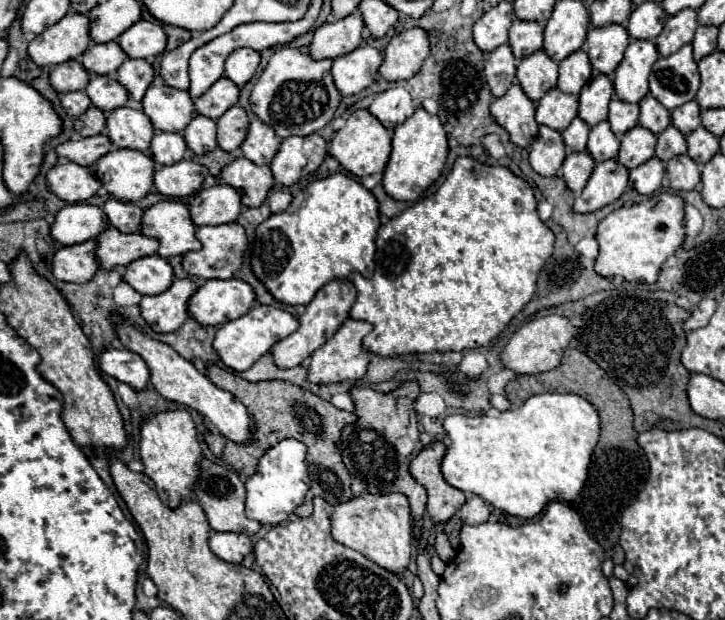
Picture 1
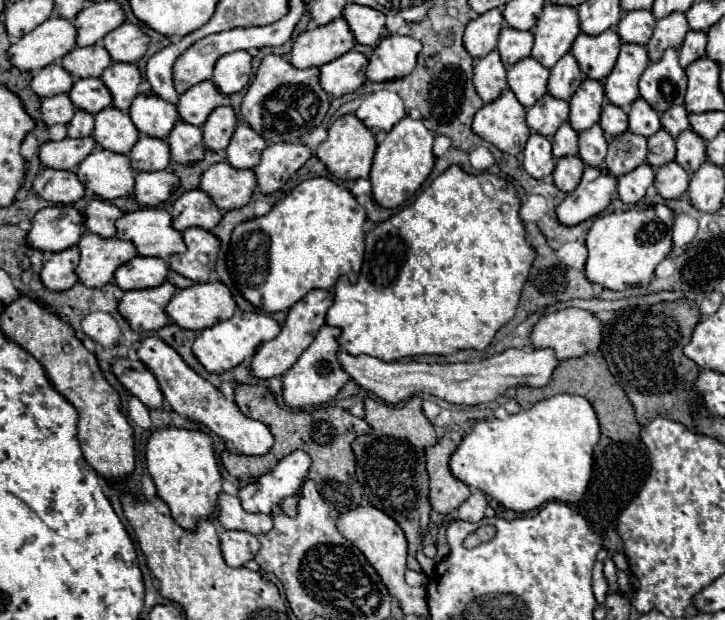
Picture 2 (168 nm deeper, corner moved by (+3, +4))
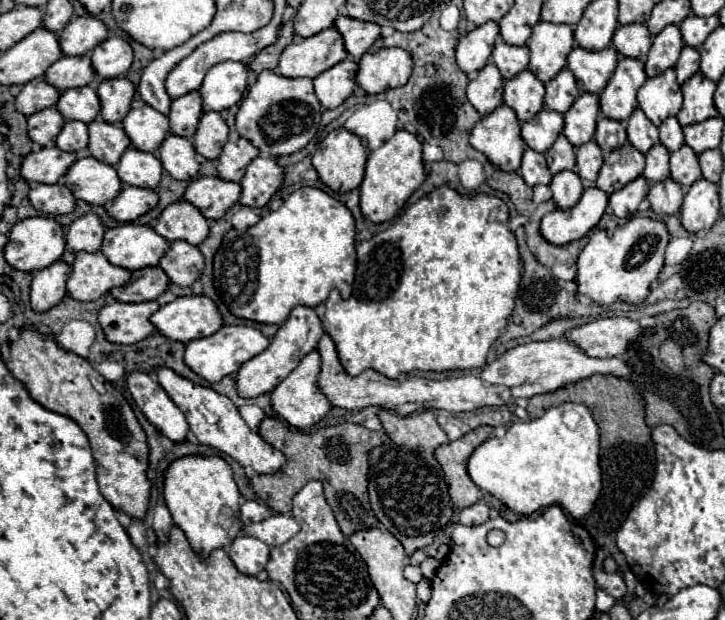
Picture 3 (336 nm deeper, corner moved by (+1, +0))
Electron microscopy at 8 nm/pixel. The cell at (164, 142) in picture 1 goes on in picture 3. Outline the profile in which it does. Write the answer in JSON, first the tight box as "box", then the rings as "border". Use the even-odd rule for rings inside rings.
{"box":[116,146,162,188],"border":[[[134,146],[122,154],[116,170],[120,180],[130,186],[156,188],[162,178],[162,162],[158,162],[158,156],[152,152],[142,152]]]}

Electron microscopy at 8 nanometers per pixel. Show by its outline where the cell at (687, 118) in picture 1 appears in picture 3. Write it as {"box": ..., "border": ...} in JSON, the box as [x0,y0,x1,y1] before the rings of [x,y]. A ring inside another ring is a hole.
{"box":[660,116,684,152],"border":[[[674,116],[666,118],[666,122],[660,124],[660,144],[664,144],[670,152],[678,150],[684,144],[682,126],[678,124],[678,120]]]}

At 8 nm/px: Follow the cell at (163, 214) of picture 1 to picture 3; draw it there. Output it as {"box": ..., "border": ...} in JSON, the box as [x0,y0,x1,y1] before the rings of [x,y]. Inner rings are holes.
{"box":[102,222,170,270],"border":[[[128,222],[106,230],[102,254],[116,266],[138,270],[156,266],[168,246],[170,242],[166,242],[166,238],[162,238],[154,228]]]}

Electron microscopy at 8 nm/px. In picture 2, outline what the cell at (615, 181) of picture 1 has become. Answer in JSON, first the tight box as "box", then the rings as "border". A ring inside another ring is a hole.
{"box":[556,166,616,226],"border":[[[588,166],[578,188],[558,204],[556,218],[562,226],[576,226],[606,210],[614,192],[616,178],[612,178],[604,166]]]}

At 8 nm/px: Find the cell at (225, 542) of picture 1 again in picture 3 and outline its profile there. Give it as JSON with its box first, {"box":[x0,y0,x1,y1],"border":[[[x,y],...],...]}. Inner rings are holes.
{"box":[228,536,270,576],"border":[[[238,536],[228,548],[228,556],[242,574],[256,576],[268,562],[270,546],[252,536]]]}

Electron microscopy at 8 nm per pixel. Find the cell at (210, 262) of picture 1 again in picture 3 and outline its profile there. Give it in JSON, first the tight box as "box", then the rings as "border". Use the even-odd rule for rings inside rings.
{"box":[160,242,204,286],"border":[[[172,242],[166,256],[160,260],[162,270],[168,274],[170,282],[178,286],[192,286],[194,280],[202,276],[204,258],[198,246],[190,246],[188,242]]]}

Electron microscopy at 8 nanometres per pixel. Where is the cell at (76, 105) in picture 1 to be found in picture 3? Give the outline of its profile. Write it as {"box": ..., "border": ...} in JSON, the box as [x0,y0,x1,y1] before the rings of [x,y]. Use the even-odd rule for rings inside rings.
{"box":[28,106,64,146],"border":[[[50,106],[46,110],[40,110],[38,114],[32,114],[28,118],[28,136],[40,144],[46,146],[52,138],[58,136],[58,132],[64,126],[64,118],[62,114],[58,114],[56,106]]]}

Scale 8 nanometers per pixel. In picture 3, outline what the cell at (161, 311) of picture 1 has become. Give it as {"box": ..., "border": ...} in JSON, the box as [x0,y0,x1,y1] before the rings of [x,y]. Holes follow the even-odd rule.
{"box":[98,300,160,344],"border":[[[158,300],[150,302],[110,302],[100,314],[98,322],[102,324],[106,338],[116,344],[136,344],[142,338],[148,338],[154,332],[150,316],[160,308]]]}

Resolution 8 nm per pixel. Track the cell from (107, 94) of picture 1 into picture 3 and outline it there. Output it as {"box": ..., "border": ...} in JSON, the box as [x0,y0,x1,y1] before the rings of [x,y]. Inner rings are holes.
{"box":[56,86,102,124],"border":[[[90,86],[84,88],[70,88],[62,92],[56,108],[66,120],[80,120],[90,124],[102,110],[98,92]]]}

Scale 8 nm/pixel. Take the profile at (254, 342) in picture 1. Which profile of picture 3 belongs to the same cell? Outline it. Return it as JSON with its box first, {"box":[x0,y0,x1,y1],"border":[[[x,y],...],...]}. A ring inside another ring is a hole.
{"box":[184,324,270,382],"border":[[[240,324],[240,326],[222,326],[212,336],[188,342],[186,344],[184,360],[204,380],[218,382],[224,376],[236,374],[244,362],[248,362],[250,358],[254,358],[256,354],[260,354],[262,350],[266,350],[268,344],[270,344],[270,340],[260,330],[256,330],[254,326],[244,326],[244,324]]]}

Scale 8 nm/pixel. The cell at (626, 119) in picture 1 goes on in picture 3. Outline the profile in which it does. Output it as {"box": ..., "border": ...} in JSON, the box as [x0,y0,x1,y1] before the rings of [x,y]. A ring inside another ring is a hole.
{"box":[596,116,626,154],"border":[[[600,116],[596,126],[596,144],[602,148],[604,154],[610,154],[610,150],[622,146],[626,142],[626,126],[618,120]]]}

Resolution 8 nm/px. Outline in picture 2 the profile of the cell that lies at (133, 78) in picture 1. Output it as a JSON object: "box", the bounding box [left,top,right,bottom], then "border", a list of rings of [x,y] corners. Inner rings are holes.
{"box":[102,62,142,112],"border":[[[114,62],[102,72],[102,82],[112,94],[114,108],[126,112],[138,94],[138,84],[142,82],[142,76],[134,64],[122,64]]]}

